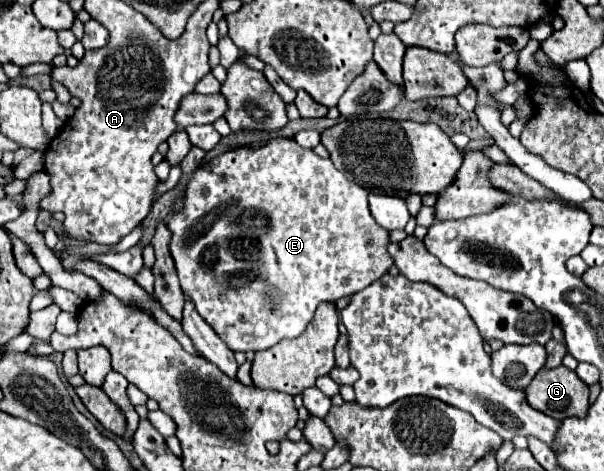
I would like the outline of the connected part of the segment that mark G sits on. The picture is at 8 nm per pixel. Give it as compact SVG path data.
M566 366L542 368L528 390L524 390L528 404L556 420L568 416L584 418L588 412L588 386Z

